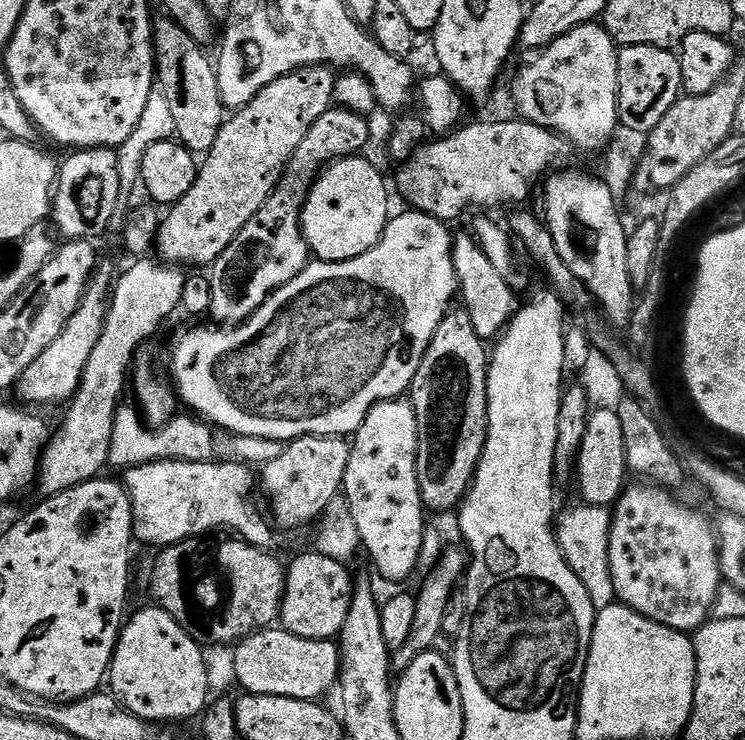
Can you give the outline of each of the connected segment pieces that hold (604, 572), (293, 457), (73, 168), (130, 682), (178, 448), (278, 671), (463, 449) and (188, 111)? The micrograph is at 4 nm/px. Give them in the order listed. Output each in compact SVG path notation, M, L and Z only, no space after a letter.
M581 503L580 508L568 508L559 513L555 521L556 540L560 544L562 554L578 574L582 586L586 586L586 594L590 594L590 602L595 608L609 608L614 603L612 590L612 574L610 572L610 532L612 530L612 514L608 508L599 508L593 504Z
M303 436L291 441L278 458L263 465L261 472L264 473L258 476L262 492L264 488L265 494L272 499L271 519L281 529L304 528L319 521L330 502L341 495L351 453L349 441L342 436Z
M81 148L59 161L50 220L65 241L92 240L107 230L122 199L116 154L115 148Z
M162 607L140 608L125 619L110 669L111 691L138 718L149 722L199 717L209 703L205 649Z
M128 402L121 403L114 414L114 434L110 434L109 465L114 469L127 470L159 460L182 462L208 462L216 452L217 433L205 421L192 414L177 414L159 430L153 430L142 419L141 413Z
M273 626L257 630L235 645L232 656L232 668L236 671L236 680L244 687L243 691L249 696L277 696L278 698L298 698L299 700L319 701L320 696L327 694L331 688L337 687L341 674L340 645L335 639L307 640L285 632L283 627Z
M463 306L453 307L442 318L442 322L438 322L438 330L434 330L434 338L430 342L430 346L426 350L426 354L422 358L422 362L418 366L418 374L414 374L412 379L412 387L410 389L410 399L414 406L414 414L418 418L418 450L416 451L416 469L418 470L418 486L420 493L424 499L425 509L436 512L448 512L459 509L463 504L468 489L472 483L472 478L476 474L476 467L482 458L482 450L484 443L488 437L488 361L490 359L489 349L486 347L486 341L478 338L478 330L474 330L474 326L470 322L470 314L466 314Z
M164 14L152 25L152 48L156 51L156 78L158 91L166 94L166 102L170 106L174 117L175 139L183 144L193 154L207 154L218 139L218 130L222 130L226 119L226 109L220 91L218 90L218 78L216 77L216 65L213 57L204 53L205 49L178 22L171 16Z

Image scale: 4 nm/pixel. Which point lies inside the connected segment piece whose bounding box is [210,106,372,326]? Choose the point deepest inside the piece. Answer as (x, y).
(271, 249)

